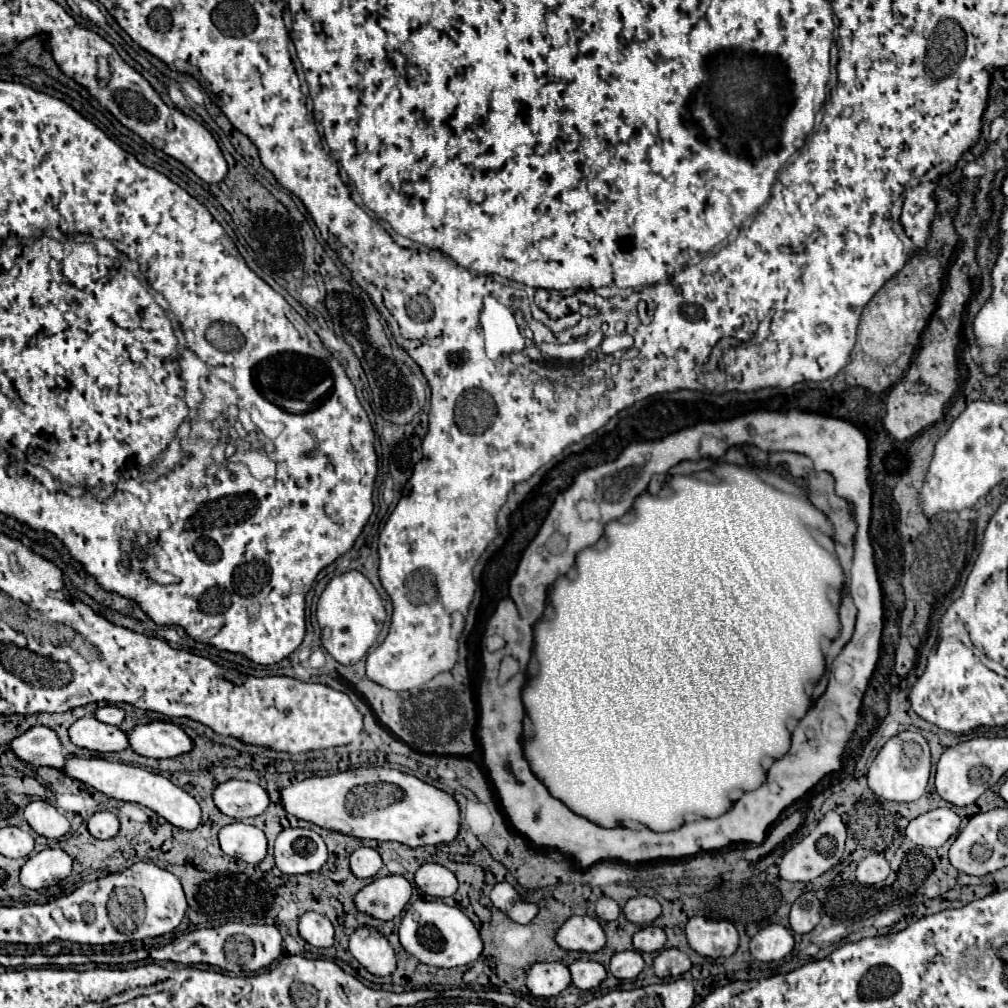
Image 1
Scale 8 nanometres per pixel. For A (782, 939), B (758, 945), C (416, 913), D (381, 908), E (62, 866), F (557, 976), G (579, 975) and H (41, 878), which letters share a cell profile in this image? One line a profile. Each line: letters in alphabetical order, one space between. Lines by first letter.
A B
C
D
E H
F
G

